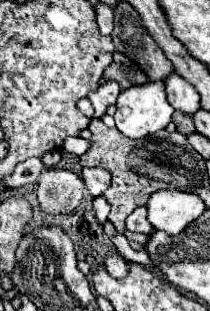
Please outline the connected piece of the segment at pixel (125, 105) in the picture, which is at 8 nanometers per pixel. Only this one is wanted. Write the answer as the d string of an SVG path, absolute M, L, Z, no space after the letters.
M164 81L124 89L118 95L116 107L116 129L130 139L142 139L166 129L174 113L164 95Z

